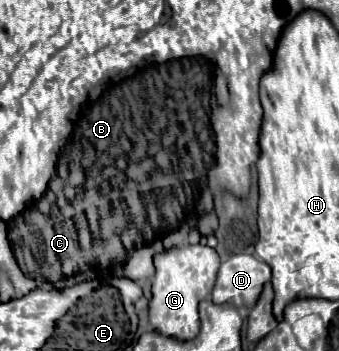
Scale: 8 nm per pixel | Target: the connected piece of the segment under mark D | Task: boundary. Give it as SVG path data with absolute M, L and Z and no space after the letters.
M233 255L219 267L213 289L213 303L233 303L235 307L251 309L263 285L271 279L271 267L253 255Z

